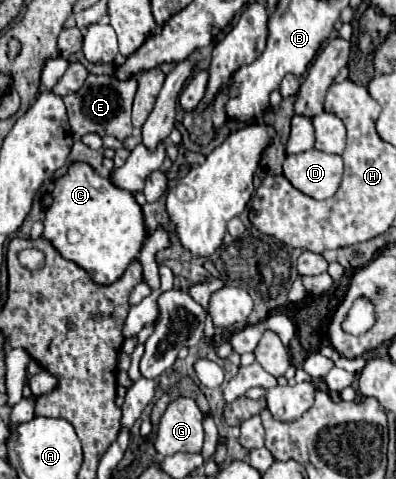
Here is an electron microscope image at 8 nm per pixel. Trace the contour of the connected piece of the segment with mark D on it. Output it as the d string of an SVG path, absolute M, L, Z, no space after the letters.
M306 150L302 154L286 156L284 176L294 188L310 198L324 200L336 194L342 180L342 158L320 150Z

